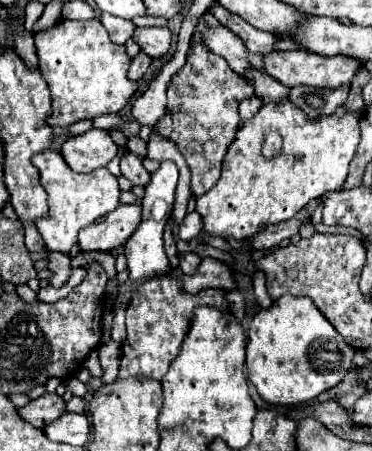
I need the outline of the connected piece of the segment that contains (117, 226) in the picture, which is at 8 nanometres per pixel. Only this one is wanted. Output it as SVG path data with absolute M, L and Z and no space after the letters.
M135 202L131 206L119 204L117 210L105 214L105 218L99 218L97 222L85 226L77 238L77 246L81 252L109 252L113 248L123 246L129 236L137 230L141 222L141 204Z

